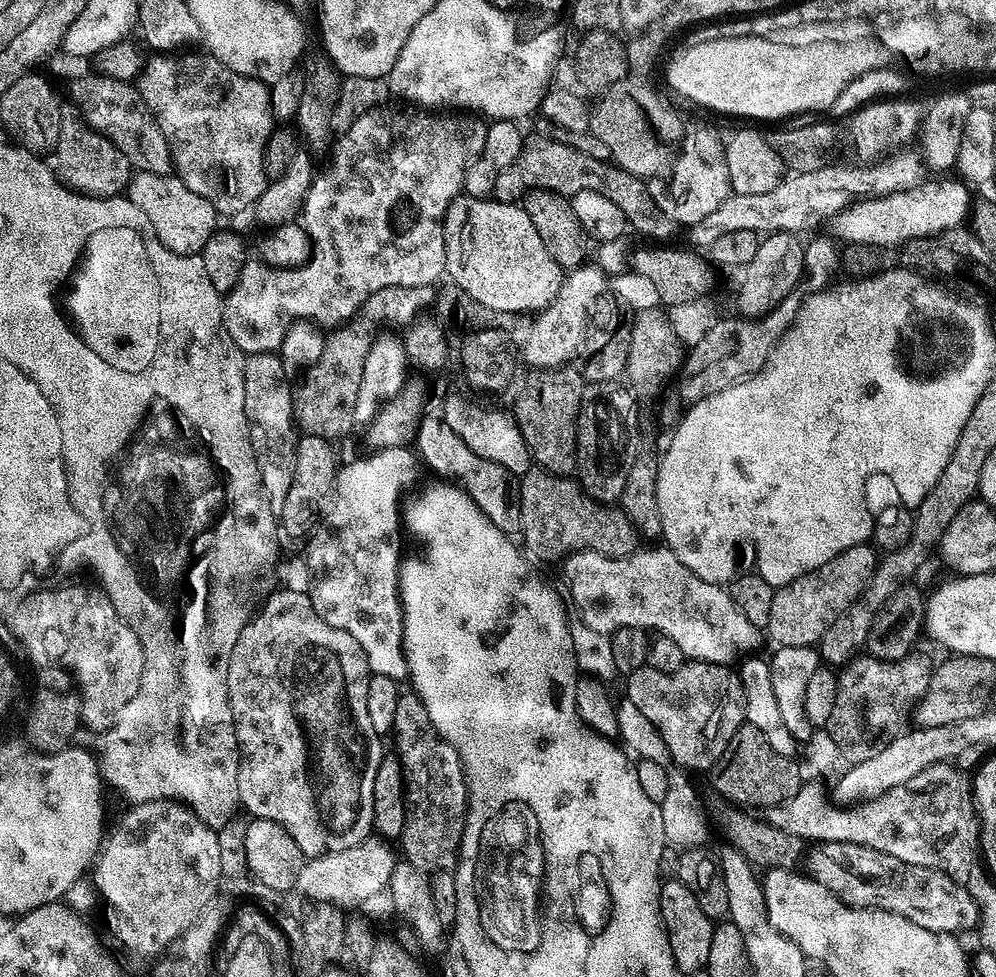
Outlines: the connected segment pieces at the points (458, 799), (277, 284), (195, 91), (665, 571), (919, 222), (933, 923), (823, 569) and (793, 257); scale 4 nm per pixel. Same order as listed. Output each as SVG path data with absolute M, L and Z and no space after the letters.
M411 690L401 691L398 707L394 713L394 726L390 733L396 739L394 754L400 760L404 775L404 805L406 806L406 822L402 826L402 834L398 847L404 851L403 859L407 863L418 866L426 874L446 872L455 869L460 859L460 843L464 833L464 819L468 813L468 783L464 777L464 767L454 750L436 731L430 722L430 714L426 714L426 706Z
M381 106L372 108L366 114L362 114L354 122L354 126L350 126L346 131L339 133L338 139L334 144L334 153L332 158L332 172L328 172L324 177L317 177L315 182L310 186L308 197L304 200L302 209L302 227L308 231L308 237L312 239L313 258L311 262L303 268L271 268L269 264L263 262L249 262L246 266L242 266L242 278L238 278L238 282L223 297L224 301L224 325L226 326L226 334L230 334L230 338L234 338L234 346L238 346L245 352L251 354L253 352L276 352L280 347L282 338L286 334L286 330L290 325L298 320L306 320L317 326L339 326L344 321L349 320L357 310L362 306L362 302L366 302L366 298L370 298L370 294L378 294L378 290L386 290L386 286L402 286L403 288L413 288L414 286L426 286L427 284L435 285L439 276L443 277L446 272L446 246L444 245L444 215L450 206L450 202L455 196L461 195L464 186L464 175L466 170L478 158L478 154L482 154L482 146L486 146L486 134L488 133L488 124L485 123L479 115L476 114L433 114L428 110L417 110L412 106L400 106L404 108L392 108L393 106Z
M192 51L149 55L149 60L147 57L143 61L135 86L166 138L174 175L183 184L190 186L194 194L202 194L206 202L216 207L217 213L224 215L225 212L232 216L247 208L249 211L270 182L268 173L264 171L264 151L274 131L272 93L269 85L261 80L230 70L211 54L199 56Z
M659 546L659 547L660 548L641 547L639 550L633 552L632 555L630 555L630 556L603 556L602 554L598 554L597 552L574 552L574 553L572 553L571 556L567 557L567 559L565 559L562 564L562 567L564 567L564 580L566 583L568 583L568 596L569 597L567 596L567 599L570 601L570 604L571 604L570 599L572 599L573 605L571 604L571 607L574 609L574 612L575 612L574 607L576 607L576 612L578 615L580 615L580 616L577 616L579 623L585 624L586 626L590 627L591 630L596 630L596 631L604 632L607 634L610 634L614 630L618 630L619 628L643 628L643 629L647 630L649 633L659 634L659 635L665 636L666 638L670 638L673 642L675 642L676 645L678 645L678 647L681 648L682 654L688 660L705 660L706 662L710 662L711 664L728 664L729 662L732 662L732 659L734 659L735 656L739 654L739 652L748 652L748 653L744 653L744 654L755 653L752 651L754 651L755 648L759 646L760 636L761 636L761 640L762 640L761 629L756 628L754 626L754 622L749 622L748 619L746 619L746 617L744 617L744 615L742 614L742 610L738 610L738 606L734 606L734 602L730 598L730 594L728 593L727 587L724 587L724 586L721 586L718 584L711 584L710 582L706 582L702 578L698 578L698 574L694 574L693 572L691 572L691 570L688 567L686 567L685 564L682 563L682 561L679 560L677 558L677 556L675 554L673 554L673 552L671 550L668 549L668 547L666 547L666 546Z
M959 178L926 180L884 196L869 196L857 200L856 203L841 209L831 217L831 235L837 241L845 240L843 243L848 246L869 244L892 248L904 244L907 240L936 236L939 232L961 227L969 219L970 205L974 200L969 185Z
M820 842L809 848L807 875L851 908L886 910L931 932L956 934L959 928L977 927L980 912L963 883L938 870L902 862L865 844Z
M871 543L850 546L848 550L842 550L826 566L818 566L818 570L810 570L794 582L775 589L774 602L770 602L770 622L766 629L766 636L773 640L776 648L789 648L790 646L806 646L807 648L819 645L820 639L830 630L830 626L838 617L845 615L851 604L857 603L863 597L876 572L878 552Z
M777 232L767 235L761 241L754 258L742 269L742 280L736 298L739 317L746 320L761 318L774 309L784 297L797 289L795 286L805 273L805 247L796 239L798 238L793 233Z

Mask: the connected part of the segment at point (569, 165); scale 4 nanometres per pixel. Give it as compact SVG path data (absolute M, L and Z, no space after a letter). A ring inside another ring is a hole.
M536 136L521 147L518 158L508 170L498 174L494 196L504 204L514 204L535 188L545 188L569 198L582 190L595 190L618 205L618 210L622 210L622 214L628 219L633 233L636 231L644 236L664 238L674 231L674 225L664 213L661 201L652 197L647 186L649 185L643 179L628 173L616 163L599 160L574 146L549 140L547 136Z

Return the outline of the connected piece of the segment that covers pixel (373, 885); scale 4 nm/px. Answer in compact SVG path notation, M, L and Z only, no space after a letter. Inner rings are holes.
M369 838L358 846L350 846L350 850L332 852L329 856L317 856L309 859L304 865L299 891L304 891L309 901L325 902L339 905L344 910L352 910L355 904L364 904L371 896L387 889L392 883L392 871L398 863L397 857L392 857L389 845L380 838Z

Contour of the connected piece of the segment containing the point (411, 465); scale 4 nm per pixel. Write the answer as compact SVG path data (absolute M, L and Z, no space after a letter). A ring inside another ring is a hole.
M405 446L403 448L383 448L375 451L369 460L352 460L345 468L343 465L336 474L334 495L330 500L332 509L329 510L328 517L325 520L323 517L319 527L307 537L306 543L308 545L297 556L290 557L288 561L285 559L278 568L278 580L280 576L279 583L283 587L305 592L310 598L310 602L314 602L314 610L318 610L318 614L323 620L330 622L330 626L338 626L338 630L346 630L346 634L353 636L354 642L358 642L358 646L362 646L362 650L366 654L368 671L371 675L385 676L397 682L408 680L408 663L404 657L404 612L400 609L400 566L402 563L402 555L400 556L400 532L402 536L402 499L400 500L400 491L415 478L416 464L418 465L417 453L411 447Z

